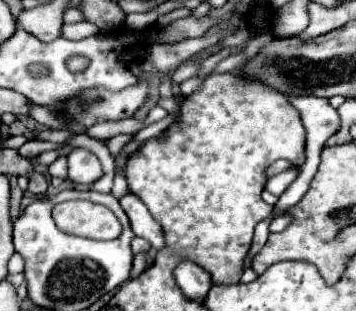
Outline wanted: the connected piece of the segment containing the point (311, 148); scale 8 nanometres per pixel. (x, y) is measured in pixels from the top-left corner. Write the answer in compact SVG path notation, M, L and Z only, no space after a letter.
M288 95L288 101L300 111L300 115L302 115L302 123L304 123L304 127L306 127L306 161L304 161L304 165L300 167L300 175L298 175L298 179L296 179L296 181L286 189L286 193L278 199L278 203L276 203L276 207L274 207L278 213L286 213L286 211L288 211L292 205L296 205L298 199L308 191L308 185L310 185L310 181L312 181L312 177L314 177L314 173L316 173L316 169L318 169L318 163L320 163L322 147L324 147L326 139L328 139L330 135L334 135L334 133L338 131L338 127L340 127L338 111L330 107L330 103L328 103L326 97Z

